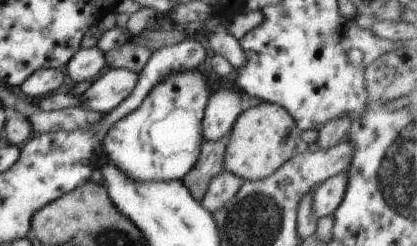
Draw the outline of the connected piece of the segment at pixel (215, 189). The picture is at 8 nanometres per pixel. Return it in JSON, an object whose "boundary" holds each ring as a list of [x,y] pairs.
{"boundary":[[[222,170],[222,172],[216,174],[210,180],[206,194],[201,200],[202,206],[208,212],[214,214],[216,210],[224,208],[236,196],[238,190],[240,190],[244,183],[245,181],[240,176]]]}

